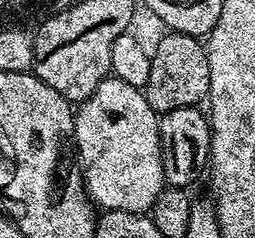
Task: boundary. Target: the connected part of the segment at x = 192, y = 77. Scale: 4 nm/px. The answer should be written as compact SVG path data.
M168 31L161 38L156 52L151 54L145 95L149 106L157 114L202 105L209 96L209 58L206 47L194 36Z

